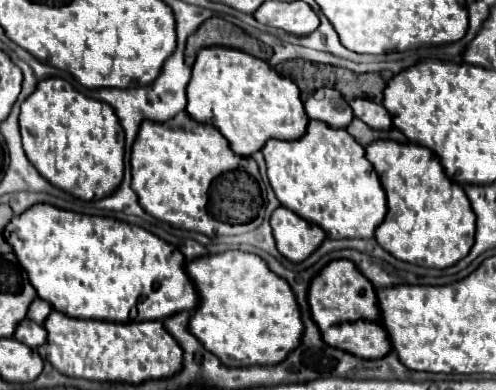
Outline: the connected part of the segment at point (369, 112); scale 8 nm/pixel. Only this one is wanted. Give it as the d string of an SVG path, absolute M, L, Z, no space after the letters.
M353 99L351 109L357 119L367 123L371 129L389 129L391 127L391 117L383 105L377 105L369 99Z

